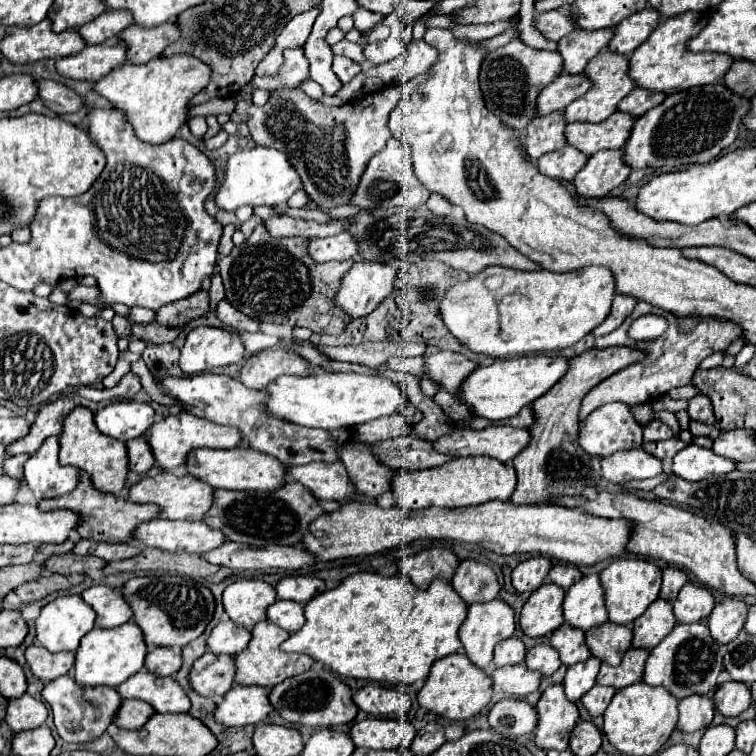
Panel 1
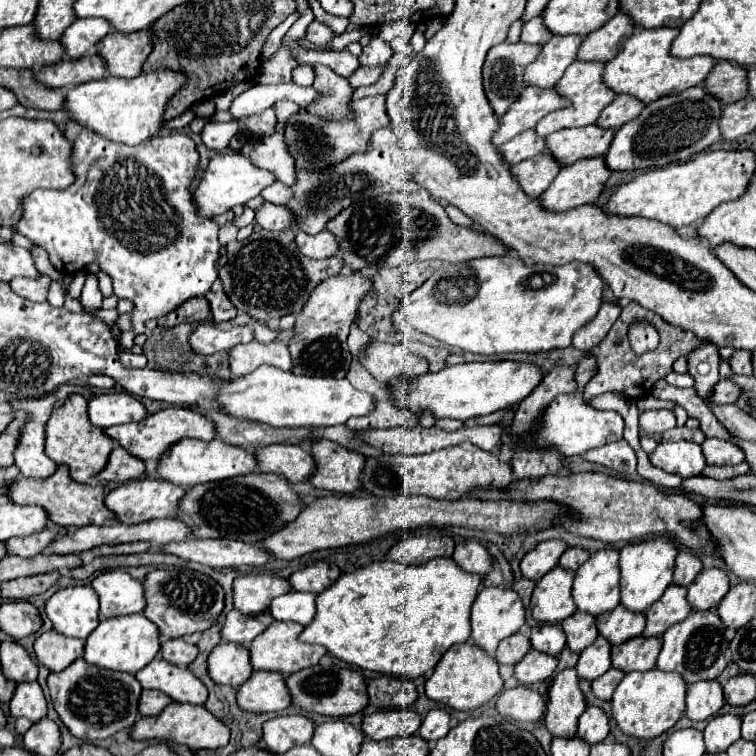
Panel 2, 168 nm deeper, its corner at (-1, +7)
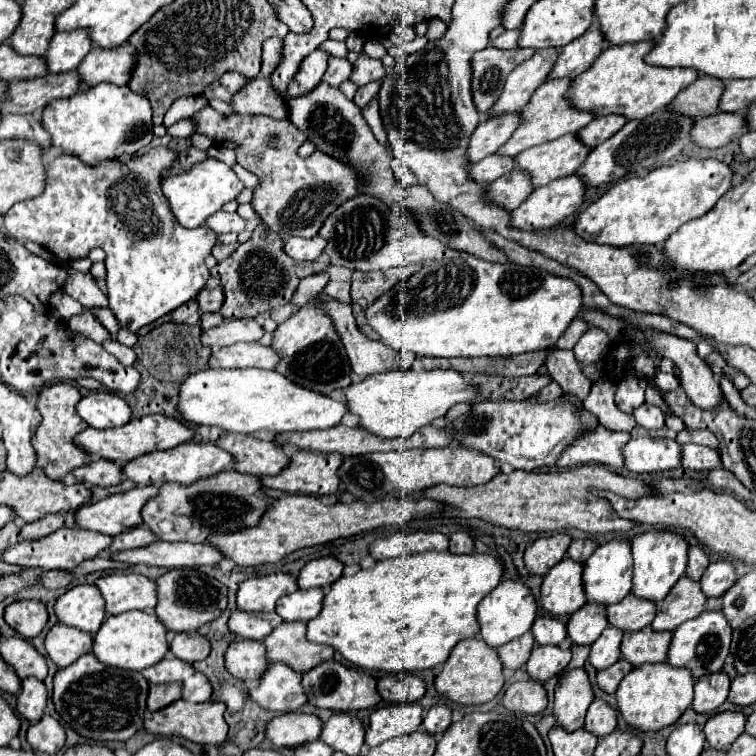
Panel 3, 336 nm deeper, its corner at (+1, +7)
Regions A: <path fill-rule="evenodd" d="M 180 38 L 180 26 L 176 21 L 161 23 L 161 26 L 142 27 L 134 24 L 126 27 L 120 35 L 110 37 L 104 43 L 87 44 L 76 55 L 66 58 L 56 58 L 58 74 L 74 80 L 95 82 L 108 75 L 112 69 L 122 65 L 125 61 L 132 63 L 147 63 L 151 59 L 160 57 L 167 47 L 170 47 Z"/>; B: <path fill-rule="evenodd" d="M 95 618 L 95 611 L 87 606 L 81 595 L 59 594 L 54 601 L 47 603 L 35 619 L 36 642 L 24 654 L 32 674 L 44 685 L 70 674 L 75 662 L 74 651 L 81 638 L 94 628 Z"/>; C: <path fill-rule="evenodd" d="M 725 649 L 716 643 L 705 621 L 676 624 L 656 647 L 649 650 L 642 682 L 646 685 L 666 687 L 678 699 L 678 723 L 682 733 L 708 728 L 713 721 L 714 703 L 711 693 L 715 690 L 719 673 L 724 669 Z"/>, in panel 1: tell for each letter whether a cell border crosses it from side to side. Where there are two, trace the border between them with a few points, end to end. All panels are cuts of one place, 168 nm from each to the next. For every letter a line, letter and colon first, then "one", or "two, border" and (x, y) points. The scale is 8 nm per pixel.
A: two, border (120, 35), (120, 39), (126, 46), (125, 58), (127, 60)
B: two, border (35, 643), (39, 643), (51, 652), (62, 650), (71, 650), (73, 652)
C: two, border (710, 694), (690, 694), (678, 700)

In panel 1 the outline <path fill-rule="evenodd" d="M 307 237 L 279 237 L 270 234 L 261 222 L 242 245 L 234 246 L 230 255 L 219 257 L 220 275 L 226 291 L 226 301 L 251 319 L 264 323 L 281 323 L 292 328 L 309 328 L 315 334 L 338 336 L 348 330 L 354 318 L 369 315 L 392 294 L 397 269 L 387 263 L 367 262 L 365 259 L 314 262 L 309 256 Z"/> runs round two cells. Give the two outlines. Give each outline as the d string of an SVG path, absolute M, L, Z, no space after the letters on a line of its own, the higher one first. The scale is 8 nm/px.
M261 222L253 231L251 236L246 238L242 245L234 246L230 255L226 257L219 257L218 265L221 269L220 275L223 280L224 290L226 291L226 301L229 301L233 307L237 308L245 315L248 315L251 319L264 322L264 323L281 323L281 325L290 325L292 328L309 328L313 330L315 334L327 334L332 336L338 336L348 330L348 325L354 321L354 318L350 318L346 314L345 310L341 310L341 307L335 304L334 295L337 295L338 288L340 288L343 277L348 273L350 267L354 265L354 259L344 259L344 261L327 261L323 263L314 262L311 256L309 256L309 241L307 237L291 236L291 237L279 237L270 234L265 228L264 222Z
M357 258L343 277L334 302L350 318L369 315L392 294L397 269L387 263Z

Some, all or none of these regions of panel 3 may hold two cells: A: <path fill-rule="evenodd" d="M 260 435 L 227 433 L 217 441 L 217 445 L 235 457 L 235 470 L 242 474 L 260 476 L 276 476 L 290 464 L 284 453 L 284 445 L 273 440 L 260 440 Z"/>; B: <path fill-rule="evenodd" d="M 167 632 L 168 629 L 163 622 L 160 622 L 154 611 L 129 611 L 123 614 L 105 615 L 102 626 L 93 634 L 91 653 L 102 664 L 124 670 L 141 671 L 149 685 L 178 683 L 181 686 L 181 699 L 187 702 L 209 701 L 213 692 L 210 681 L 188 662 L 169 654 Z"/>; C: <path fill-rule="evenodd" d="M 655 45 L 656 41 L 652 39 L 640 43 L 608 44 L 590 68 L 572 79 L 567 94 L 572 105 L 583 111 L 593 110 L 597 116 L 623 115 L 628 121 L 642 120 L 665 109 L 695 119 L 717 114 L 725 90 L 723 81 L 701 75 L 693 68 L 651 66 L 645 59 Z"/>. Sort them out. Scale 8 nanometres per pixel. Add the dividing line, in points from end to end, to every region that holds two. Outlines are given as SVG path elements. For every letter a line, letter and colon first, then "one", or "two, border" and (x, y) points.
A: one
B: two, border (168, 654), (156, 663), (140, 670)
C: two, border (699, 74), (667, 106), (668, 108)

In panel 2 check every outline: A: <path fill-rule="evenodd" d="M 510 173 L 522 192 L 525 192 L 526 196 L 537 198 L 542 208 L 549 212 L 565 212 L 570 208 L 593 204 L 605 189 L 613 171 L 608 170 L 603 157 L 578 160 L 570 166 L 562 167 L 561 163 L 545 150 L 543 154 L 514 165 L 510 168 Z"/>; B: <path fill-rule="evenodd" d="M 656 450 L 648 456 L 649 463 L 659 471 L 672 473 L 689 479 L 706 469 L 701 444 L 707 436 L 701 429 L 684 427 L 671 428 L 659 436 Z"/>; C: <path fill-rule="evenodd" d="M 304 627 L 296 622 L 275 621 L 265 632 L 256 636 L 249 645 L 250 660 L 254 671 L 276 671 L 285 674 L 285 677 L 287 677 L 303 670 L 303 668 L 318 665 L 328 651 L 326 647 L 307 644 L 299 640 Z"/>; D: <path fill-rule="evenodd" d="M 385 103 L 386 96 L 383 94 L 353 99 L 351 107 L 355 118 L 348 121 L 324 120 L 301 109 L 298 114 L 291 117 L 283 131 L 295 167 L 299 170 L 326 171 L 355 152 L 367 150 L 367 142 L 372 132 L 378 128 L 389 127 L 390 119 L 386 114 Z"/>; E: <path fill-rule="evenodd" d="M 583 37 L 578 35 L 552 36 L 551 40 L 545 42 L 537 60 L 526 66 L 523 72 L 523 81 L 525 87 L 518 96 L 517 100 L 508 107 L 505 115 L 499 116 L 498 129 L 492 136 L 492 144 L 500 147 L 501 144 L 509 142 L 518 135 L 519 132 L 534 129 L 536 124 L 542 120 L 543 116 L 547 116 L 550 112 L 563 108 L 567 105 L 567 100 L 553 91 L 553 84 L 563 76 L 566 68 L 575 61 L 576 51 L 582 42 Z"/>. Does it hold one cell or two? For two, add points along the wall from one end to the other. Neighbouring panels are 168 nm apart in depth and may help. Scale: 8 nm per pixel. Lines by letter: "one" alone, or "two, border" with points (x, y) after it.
A: two, border (563, 167), (550, 182), (537, 197)
B: two, border (660, 440), (689, 440), (700, 445)
C: one
D: one
E: two, border (525, 87), (539, 88), (552, 88)

